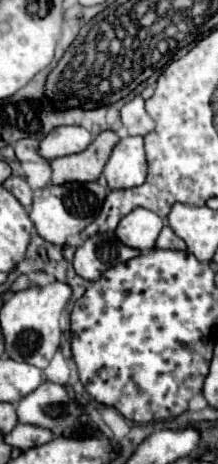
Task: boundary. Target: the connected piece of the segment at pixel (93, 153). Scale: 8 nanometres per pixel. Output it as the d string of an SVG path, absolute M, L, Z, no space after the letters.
M103 131L95 137L95 141L83 153L49 161L51 171L53 171L51 183L63 185L63 183L73 183L73 181L97 181L117 141L119 141L117 133Z

